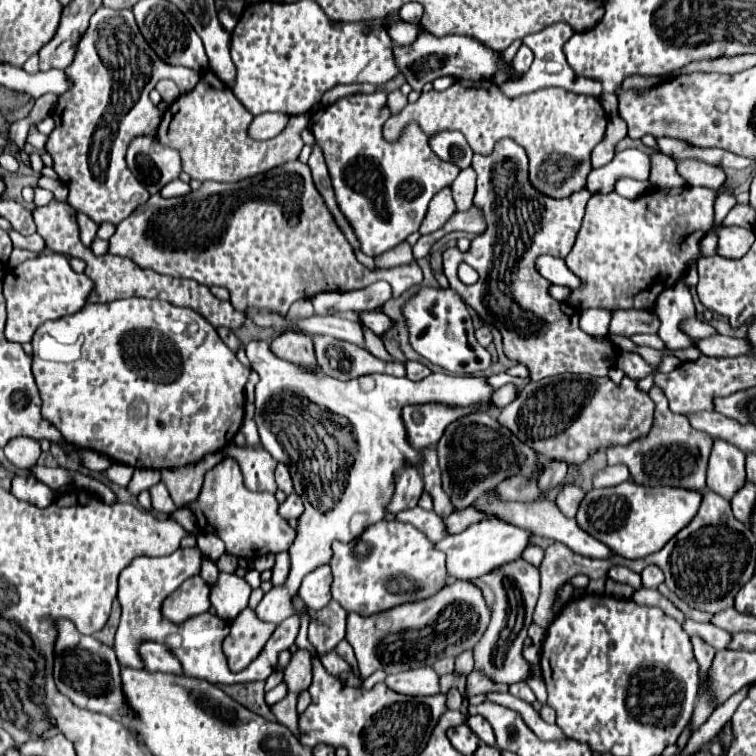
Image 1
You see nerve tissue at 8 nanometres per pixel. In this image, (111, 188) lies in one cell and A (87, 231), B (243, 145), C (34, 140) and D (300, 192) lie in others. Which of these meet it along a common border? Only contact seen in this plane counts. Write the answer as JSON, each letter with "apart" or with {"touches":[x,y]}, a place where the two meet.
{"A":{"touches":[88,216]},"B":{"touches":[196,84]},"C":{"touches":[45,142]},"D":{"touches":[132,212]}}

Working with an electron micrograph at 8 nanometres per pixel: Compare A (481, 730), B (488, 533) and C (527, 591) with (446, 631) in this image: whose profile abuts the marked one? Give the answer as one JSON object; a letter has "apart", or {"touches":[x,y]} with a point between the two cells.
{"A":"apart","B":{"touches":[461,579]},"C":{"touches":[484,631]}}

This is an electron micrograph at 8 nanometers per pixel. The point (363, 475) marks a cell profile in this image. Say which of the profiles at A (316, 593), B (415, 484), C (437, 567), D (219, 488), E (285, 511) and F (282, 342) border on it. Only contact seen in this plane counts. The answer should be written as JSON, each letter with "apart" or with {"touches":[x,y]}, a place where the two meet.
{"A":{"touches":[308,573]},"B":{"touches":[395,482]},"C":{"touches":[350,540]},"D":{"touches":[292,539]},"E":{"touches":[301,501]},"F":{"touches":[289,360]}}

